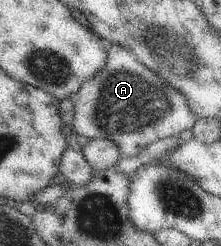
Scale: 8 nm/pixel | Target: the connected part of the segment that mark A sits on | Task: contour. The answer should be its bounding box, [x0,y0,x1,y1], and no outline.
[75,42,200,158]

